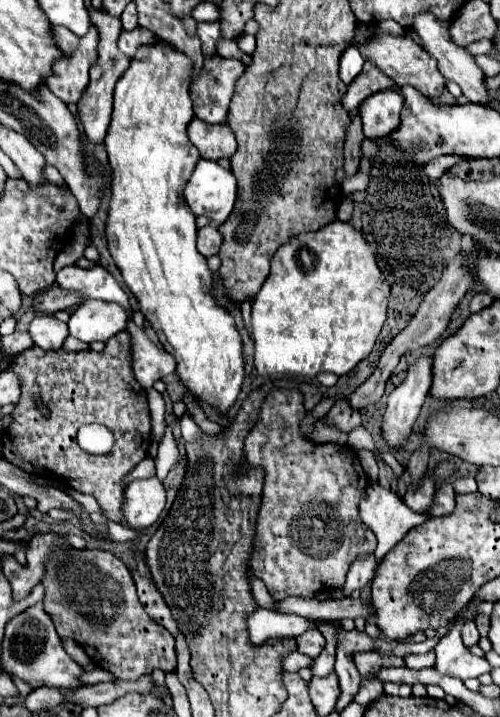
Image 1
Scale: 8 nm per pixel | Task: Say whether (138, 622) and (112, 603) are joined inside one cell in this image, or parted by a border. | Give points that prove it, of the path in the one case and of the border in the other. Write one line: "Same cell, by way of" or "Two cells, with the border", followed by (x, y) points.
Same cell, by way of (125, 612)

